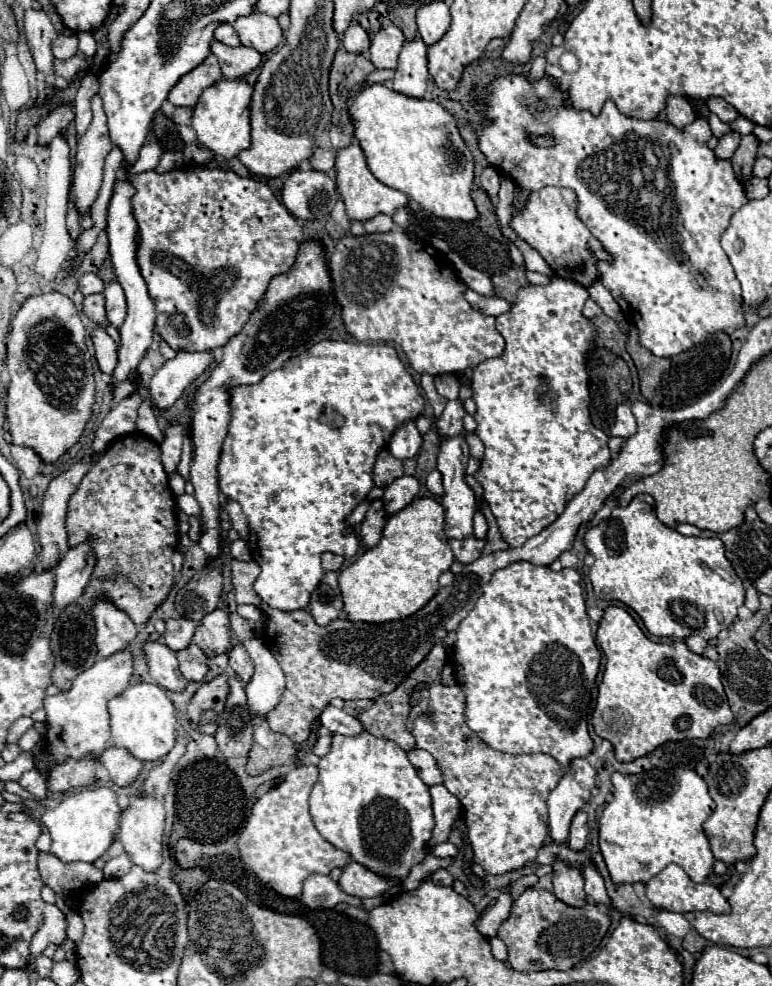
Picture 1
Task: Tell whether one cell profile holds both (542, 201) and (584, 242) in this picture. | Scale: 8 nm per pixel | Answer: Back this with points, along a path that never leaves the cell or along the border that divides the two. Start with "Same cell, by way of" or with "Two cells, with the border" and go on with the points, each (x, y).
Same cell, by way of (561, 232)

